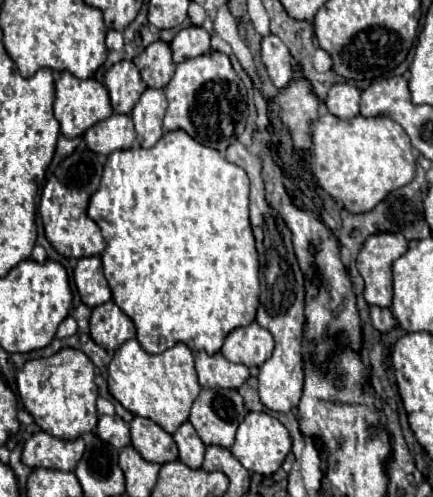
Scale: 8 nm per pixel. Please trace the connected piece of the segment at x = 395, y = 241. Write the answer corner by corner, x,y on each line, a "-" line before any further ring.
402,233
370,235
358,253
356,265
364,279
364,299
368,305
390,307
392,303
392,263
404,255
408,241

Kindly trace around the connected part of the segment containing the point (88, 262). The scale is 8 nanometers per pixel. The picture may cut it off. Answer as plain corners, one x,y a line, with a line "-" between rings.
84,257
78,261
74,269
74,283
80,293
80,299
86,307
94,309
98,305
104,305
112,299
108,281
102,271
100,257

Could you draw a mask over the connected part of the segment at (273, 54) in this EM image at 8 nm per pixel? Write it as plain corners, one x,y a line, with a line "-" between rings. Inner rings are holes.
268,35
262,39
262,63
266,65
274,87
286,89
294,77
292,55
276,35

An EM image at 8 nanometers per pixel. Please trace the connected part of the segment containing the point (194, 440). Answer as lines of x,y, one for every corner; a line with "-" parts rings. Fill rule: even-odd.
186,421
178,427
178,431
172,435
178,451
180,451
180,461
184,465
188,465
190,469
200,469
202,461
204,461
204,451
206,445
202,443
202,439
198,437
198,433
194,431
194,427

